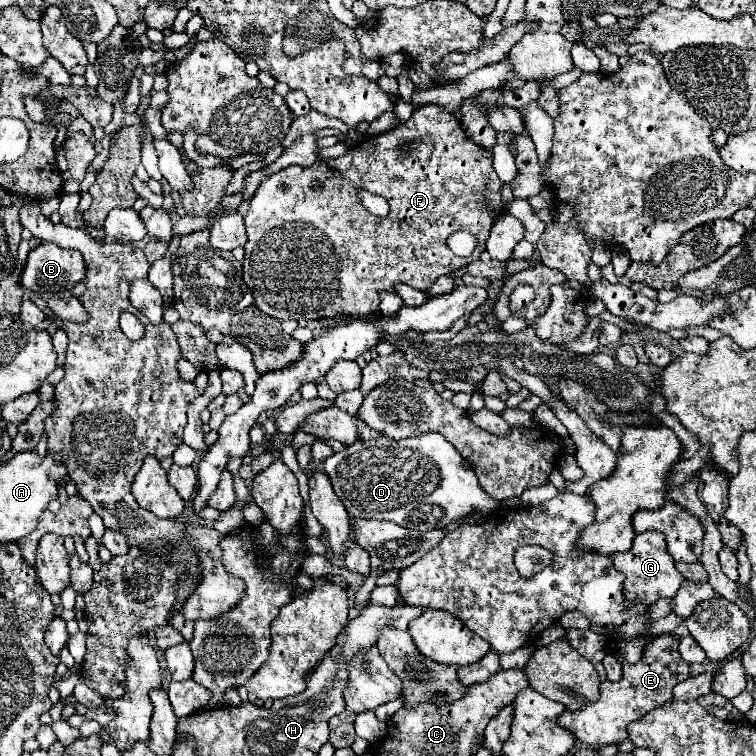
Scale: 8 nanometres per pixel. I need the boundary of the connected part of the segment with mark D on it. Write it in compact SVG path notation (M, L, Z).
M419 434L393 440L389 436L379 436L373 440L359 440L357 444L345 446L341 452L323 460L323 470L331 478L331 484L343 502L345 510L353 518L373 518L373 520L391 520L409 530L437 530L449 524L455 518L463 518L473 512L493 512L499 508L499 502L493 500L477 484L477 476L467 460L441 436L441 434Z

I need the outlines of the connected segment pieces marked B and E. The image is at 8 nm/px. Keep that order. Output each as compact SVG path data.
M43 242L29 252L21 284L35 292L61 292L75 288L85 276L85 262L79 250L63 250Z
M671 632L651 640L649 648L645 648L643 660L639 660L637 664L625 664L623 678L619 682L603 682L601 698L595 704L583 706L583 710L579 712L565 710L559 716L559 726L573 732L575 740L591 746L621 744L627 738L629 722L639 720L653 708L669 702L673 698L673 688L681 680L689 678L689 664L681 658L677 644L679 644L679 636Z

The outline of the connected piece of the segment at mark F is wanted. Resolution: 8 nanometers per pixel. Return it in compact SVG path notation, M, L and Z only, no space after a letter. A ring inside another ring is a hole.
M425 104L417 108L405 124L365 138L339 158L317 162L309 168L289 166L263 180L245 214L247 244L243 280L255 296L255 306L277 320L319 320L341 314L375 314L379 310L379 290L391 292L399 282L427 290L439 276L479 260L491 226L505 212L501 200L503 184L505 182L501 182L493 170L493 152L475 144L451 112L445 112L445 108L437 104ZM405 142L409 142L409 150L399 152ZM331 168L337 168L339 174L333 174ZM313 180L319 180L323 190L313 192ZM357 186L387 198L389 214L379 218L363 208L357 196ZM457 230L469 230L479 240L477 248L467 258L455 256L445 242L447 236Z

